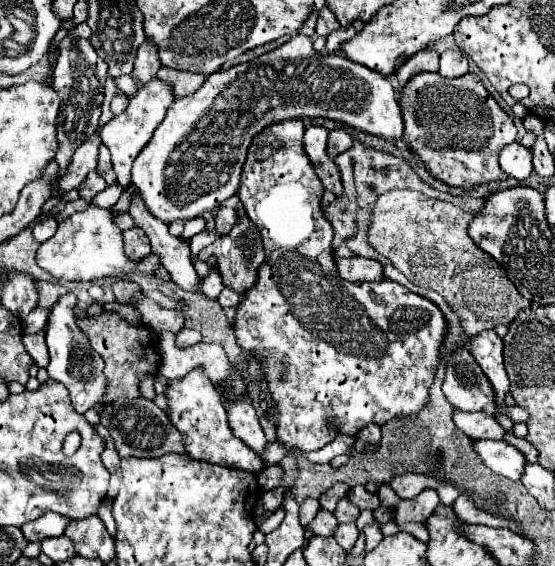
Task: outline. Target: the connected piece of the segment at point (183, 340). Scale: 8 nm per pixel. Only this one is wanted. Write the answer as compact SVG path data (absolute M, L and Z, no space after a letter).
M180 330L178 336L176 336L176 346L178 348L188 348L192 344L198 344L200 342L200 334L194 332L194 330Z

